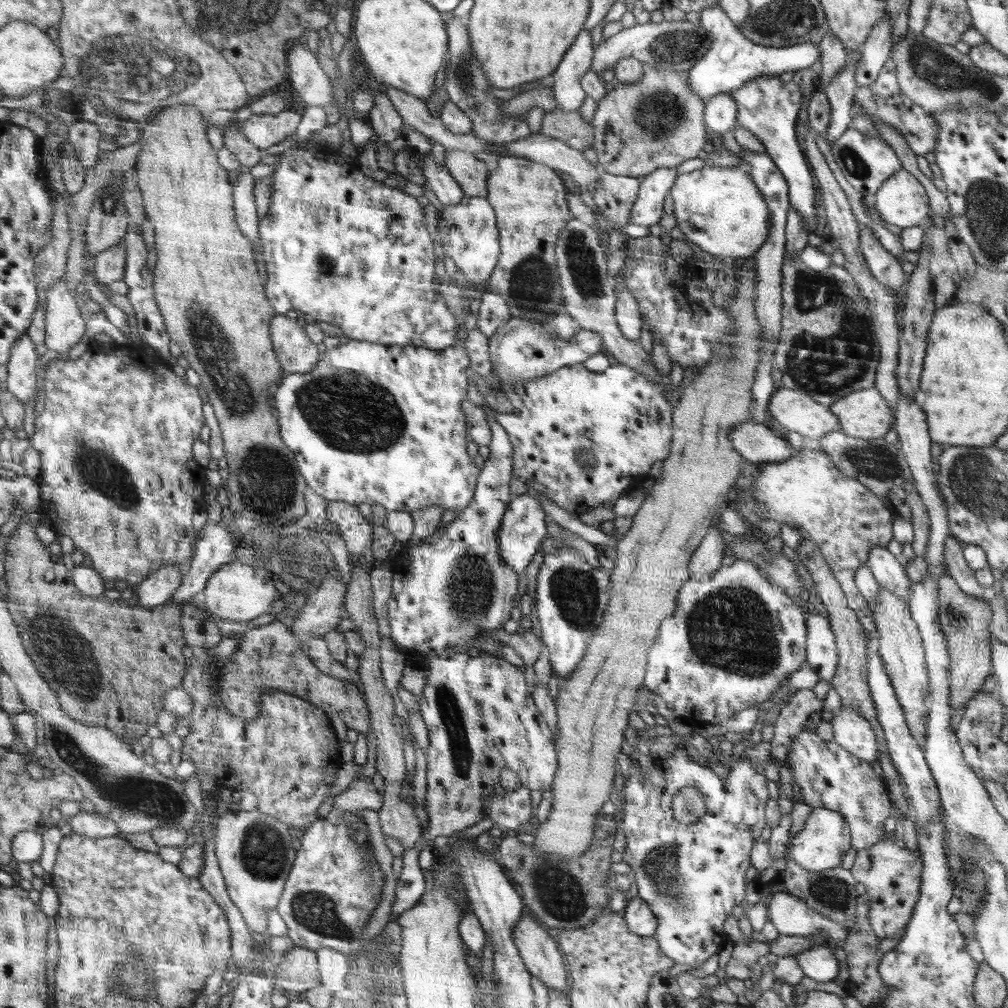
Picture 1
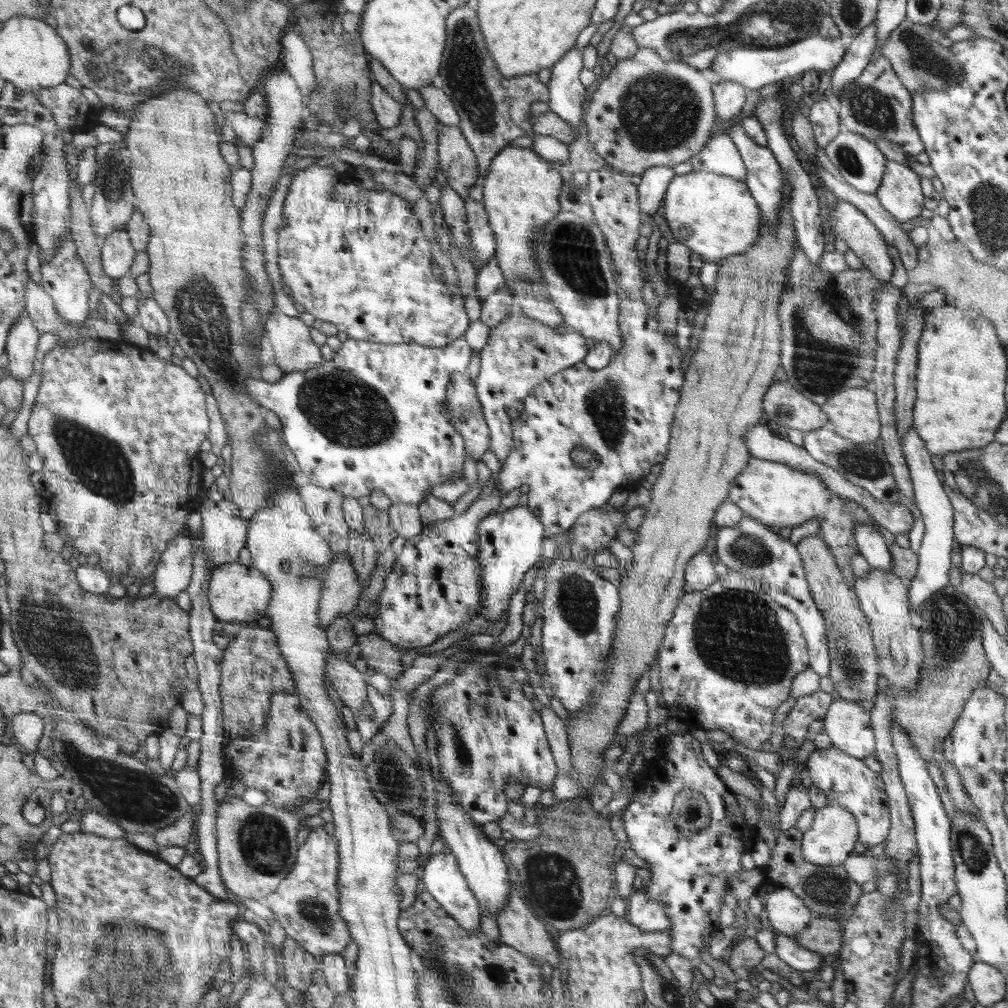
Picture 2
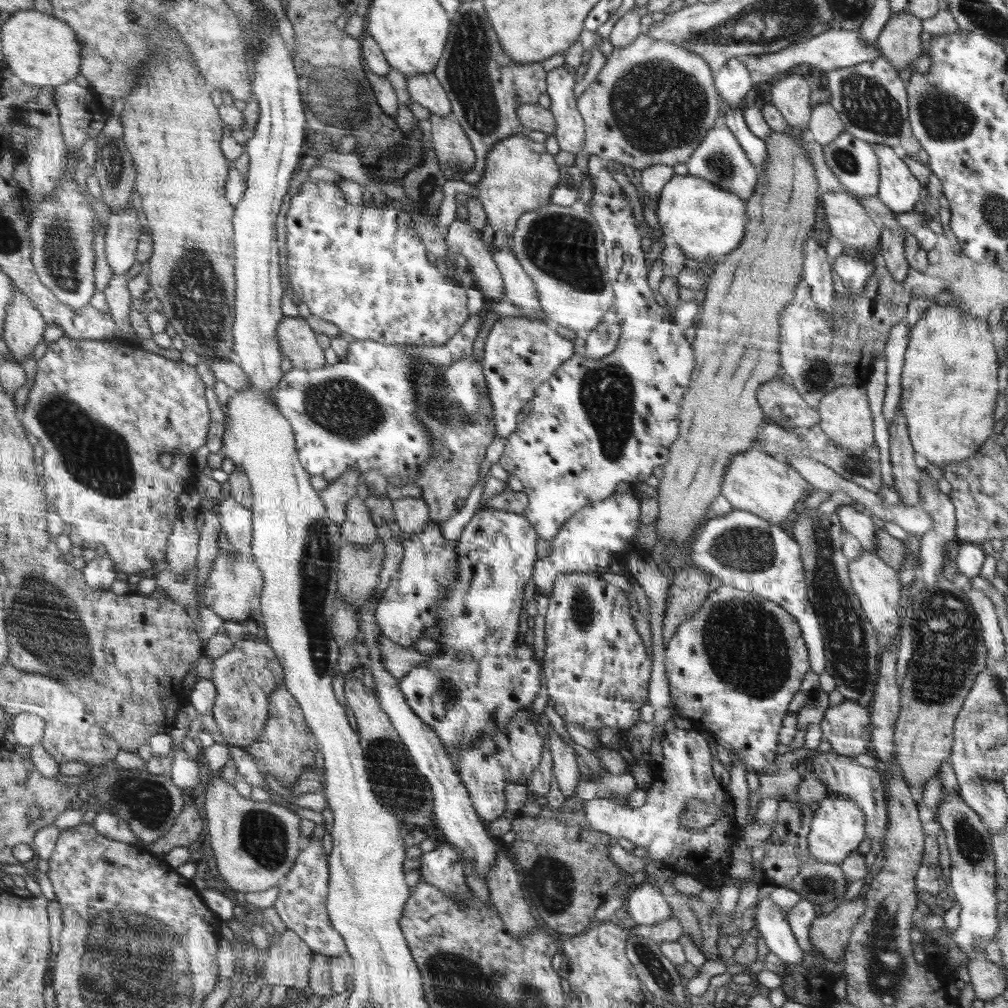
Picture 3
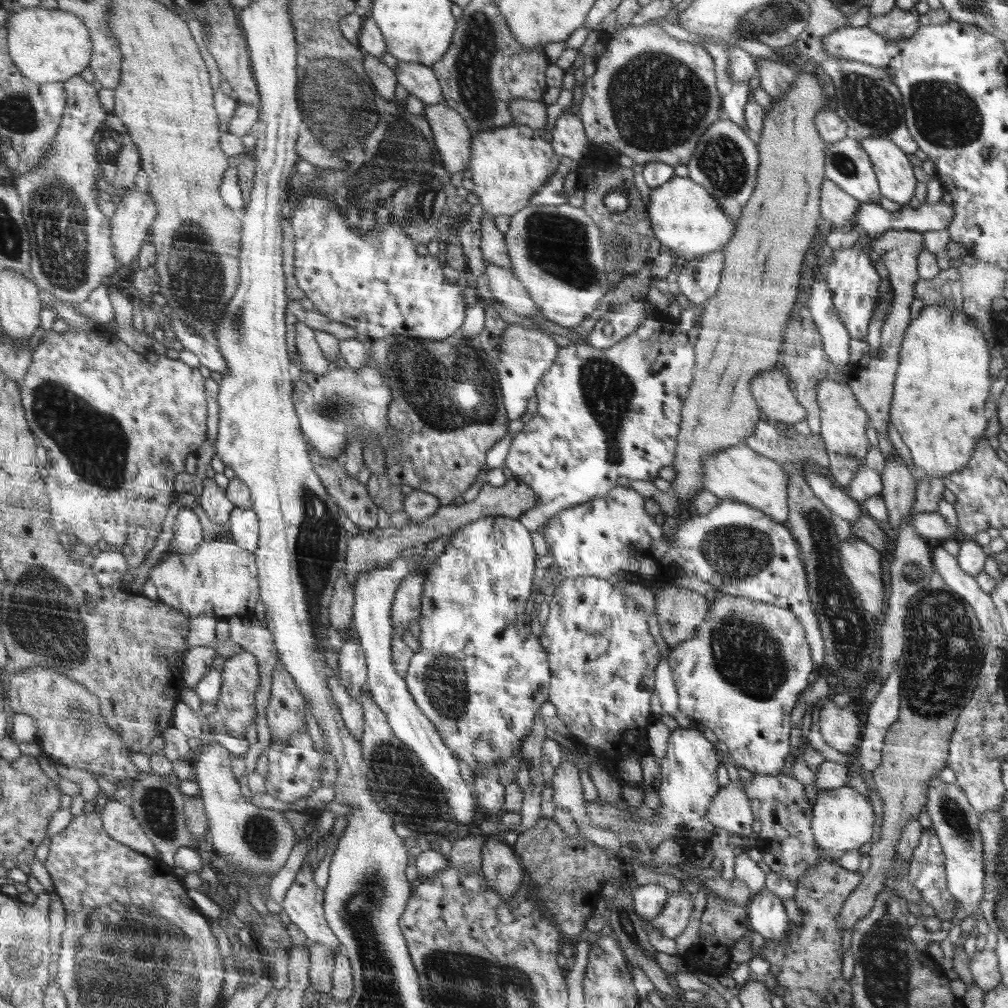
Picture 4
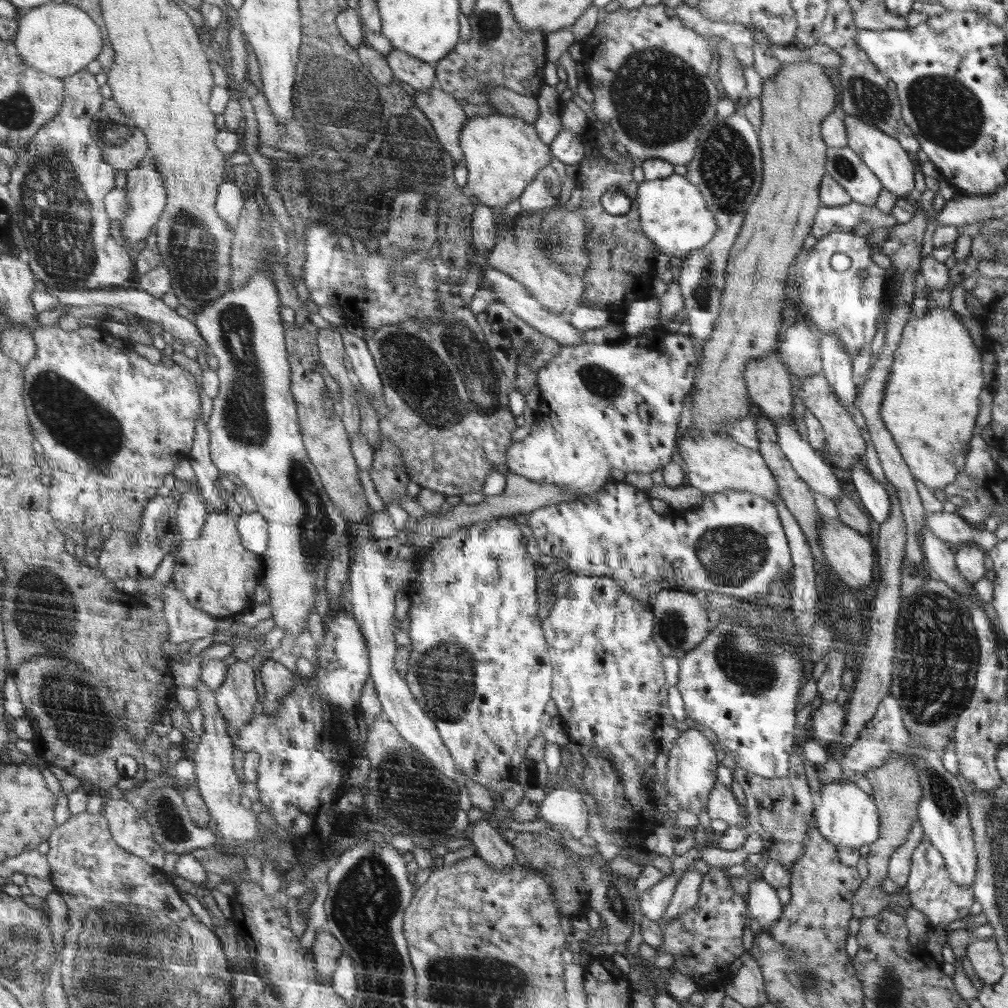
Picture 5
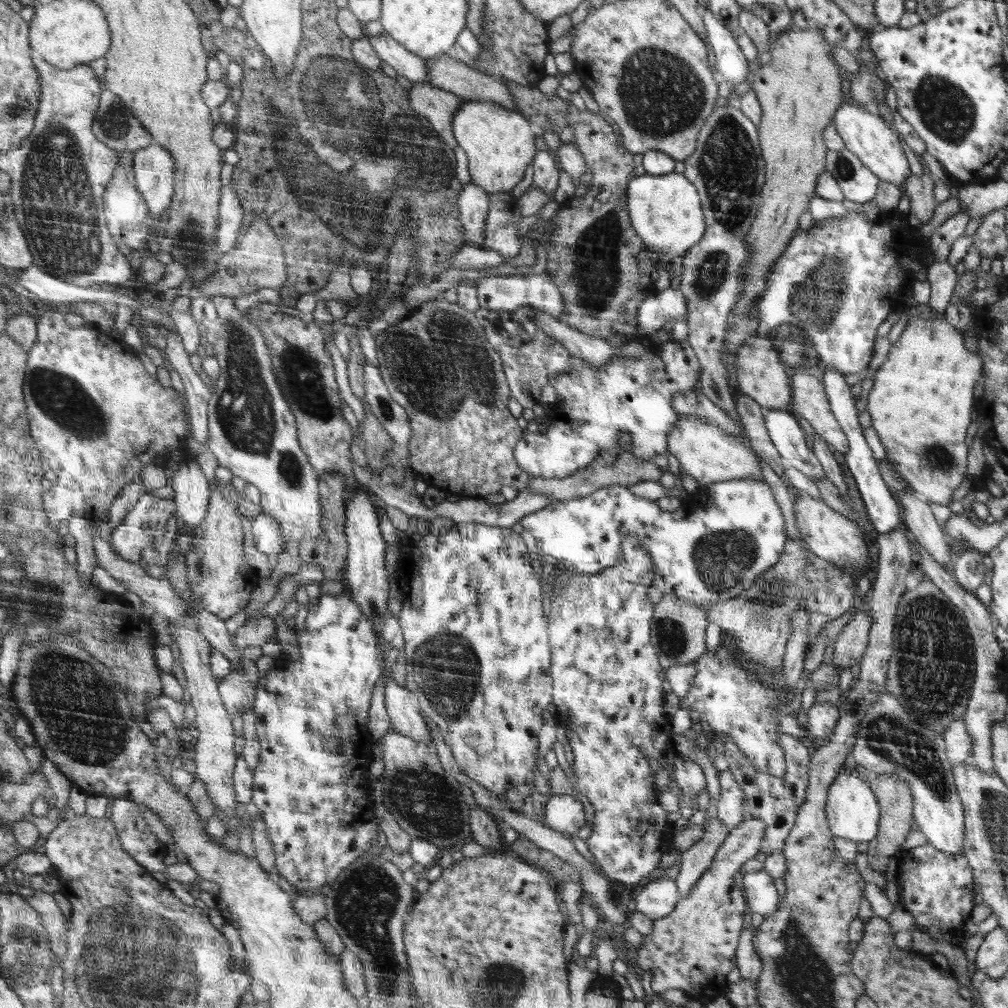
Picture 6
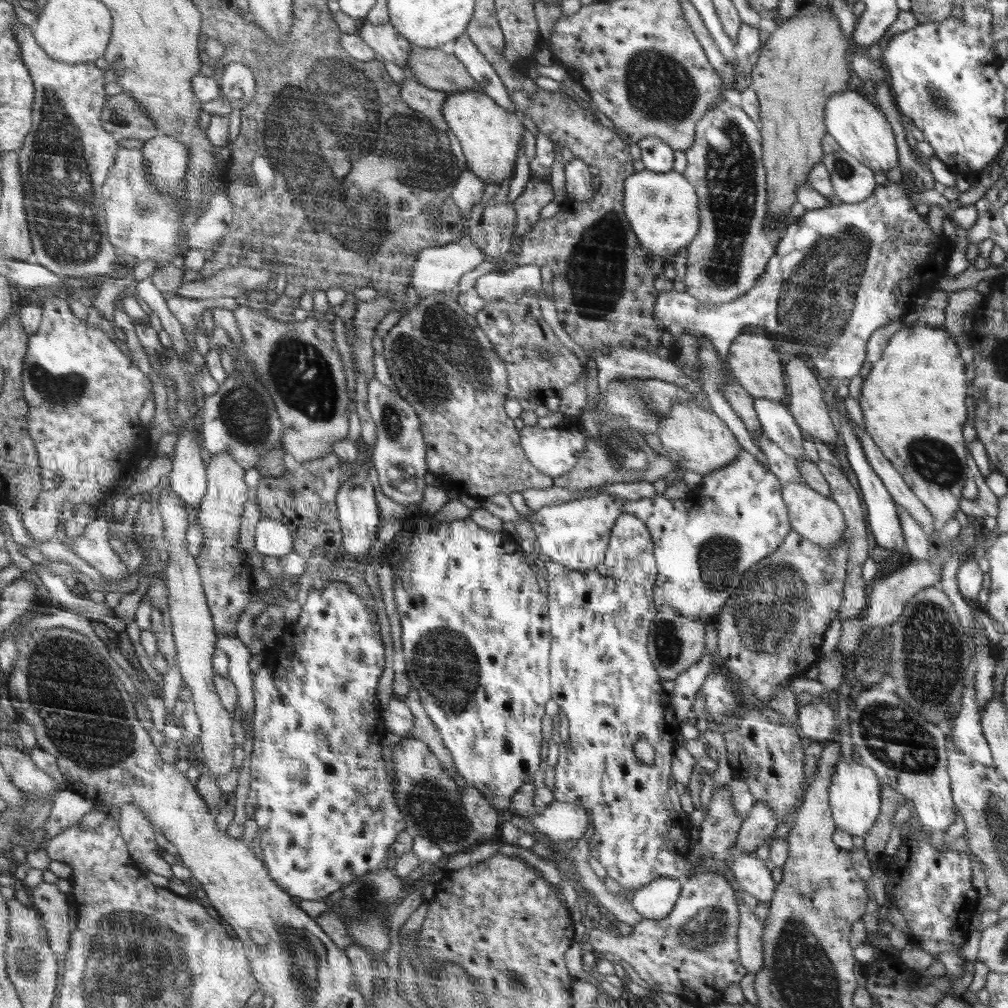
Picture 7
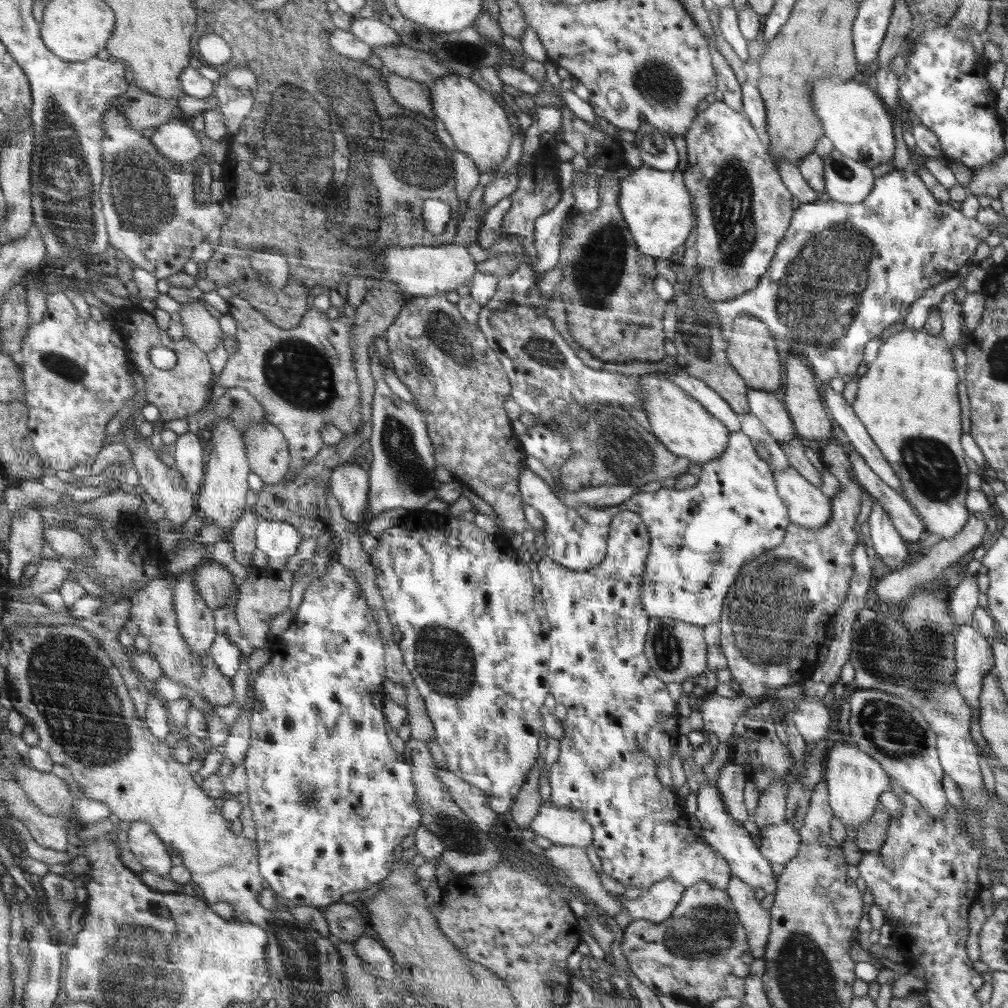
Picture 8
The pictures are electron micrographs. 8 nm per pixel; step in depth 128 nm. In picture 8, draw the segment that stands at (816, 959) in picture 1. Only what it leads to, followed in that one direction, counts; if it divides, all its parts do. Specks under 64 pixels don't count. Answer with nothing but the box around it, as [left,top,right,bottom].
[695,779,777,894]

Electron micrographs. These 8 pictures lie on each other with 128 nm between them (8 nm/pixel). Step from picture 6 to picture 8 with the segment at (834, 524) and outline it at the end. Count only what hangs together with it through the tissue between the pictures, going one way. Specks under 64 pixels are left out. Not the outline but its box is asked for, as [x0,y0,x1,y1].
[773,467,833,529]

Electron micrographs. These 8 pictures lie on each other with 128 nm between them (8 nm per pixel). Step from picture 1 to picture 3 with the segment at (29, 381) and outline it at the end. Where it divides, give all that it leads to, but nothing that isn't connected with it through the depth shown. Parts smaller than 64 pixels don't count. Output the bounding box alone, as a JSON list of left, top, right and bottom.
[3,291,48,364]

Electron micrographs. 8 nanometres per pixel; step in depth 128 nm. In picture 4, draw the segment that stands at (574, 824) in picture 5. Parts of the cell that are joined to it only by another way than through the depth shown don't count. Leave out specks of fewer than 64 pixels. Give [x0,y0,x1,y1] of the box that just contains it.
[541,757,625,855]

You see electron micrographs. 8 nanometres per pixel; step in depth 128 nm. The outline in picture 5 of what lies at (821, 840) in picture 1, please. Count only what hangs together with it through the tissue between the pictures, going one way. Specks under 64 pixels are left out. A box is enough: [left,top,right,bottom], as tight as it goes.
[813,780,881,848]

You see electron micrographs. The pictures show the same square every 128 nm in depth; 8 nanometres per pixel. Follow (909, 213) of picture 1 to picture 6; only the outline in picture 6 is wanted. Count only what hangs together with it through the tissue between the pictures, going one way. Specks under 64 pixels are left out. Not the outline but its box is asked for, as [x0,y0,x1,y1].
[832,102,911,186]

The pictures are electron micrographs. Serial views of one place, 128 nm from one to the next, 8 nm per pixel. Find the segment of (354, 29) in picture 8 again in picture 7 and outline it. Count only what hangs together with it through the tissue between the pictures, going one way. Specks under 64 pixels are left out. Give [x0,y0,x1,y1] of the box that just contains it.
[357,20,413,69]

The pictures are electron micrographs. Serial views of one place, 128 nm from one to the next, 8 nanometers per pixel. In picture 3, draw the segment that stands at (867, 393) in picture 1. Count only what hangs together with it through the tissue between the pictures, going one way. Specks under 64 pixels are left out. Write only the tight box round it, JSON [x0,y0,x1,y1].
[818,386,874,454]

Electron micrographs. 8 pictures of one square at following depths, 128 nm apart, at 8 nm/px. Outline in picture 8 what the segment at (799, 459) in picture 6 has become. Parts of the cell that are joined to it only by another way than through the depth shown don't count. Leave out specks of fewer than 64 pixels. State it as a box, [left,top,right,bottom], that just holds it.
[748,389,800,442]

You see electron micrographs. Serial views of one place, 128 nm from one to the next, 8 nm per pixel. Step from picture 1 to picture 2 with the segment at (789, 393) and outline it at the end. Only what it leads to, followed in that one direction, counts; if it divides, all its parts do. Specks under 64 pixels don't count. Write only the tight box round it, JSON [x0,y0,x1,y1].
[765,381,829,435]

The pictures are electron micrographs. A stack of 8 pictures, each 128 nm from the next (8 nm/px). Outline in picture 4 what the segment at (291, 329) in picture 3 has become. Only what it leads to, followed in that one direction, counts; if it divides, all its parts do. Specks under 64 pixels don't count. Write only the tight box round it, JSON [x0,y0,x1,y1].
[295,321,331,375]

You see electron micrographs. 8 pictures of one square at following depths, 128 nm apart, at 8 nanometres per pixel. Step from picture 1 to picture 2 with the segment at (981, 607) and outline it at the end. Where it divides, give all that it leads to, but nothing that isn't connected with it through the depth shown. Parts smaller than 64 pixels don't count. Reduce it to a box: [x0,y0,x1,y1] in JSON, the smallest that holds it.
[893,585,992,762]

